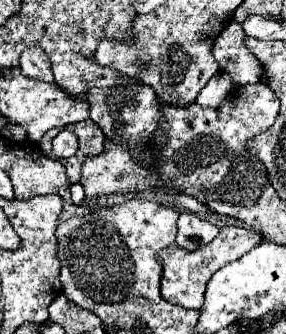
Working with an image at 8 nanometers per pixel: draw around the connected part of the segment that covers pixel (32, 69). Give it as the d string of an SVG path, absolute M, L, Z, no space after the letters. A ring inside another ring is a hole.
M27 48L21 54L21 72L27 78L33 80L43 80L43 82L53 82L53 72L51 64L47 60L47 54L41 52L41 48Z

